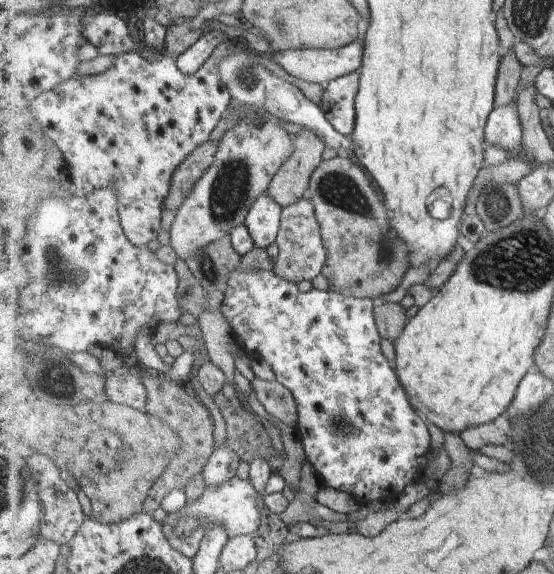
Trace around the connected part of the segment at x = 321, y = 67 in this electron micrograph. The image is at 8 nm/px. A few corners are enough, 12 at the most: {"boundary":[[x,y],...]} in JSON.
{"boundary":[[356,40],[341,49],[269,52],[286,72],[326,86],[362,68]]}

